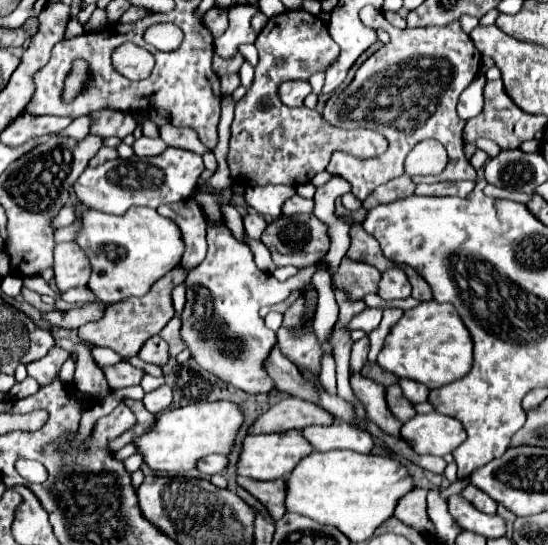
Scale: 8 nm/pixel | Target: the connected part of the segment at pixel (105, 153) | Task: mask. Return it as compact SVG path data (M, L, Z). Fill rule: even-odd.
M104 145L104 147L92 157L90 165L96 167L96 165L102 165L102 163L106 163L106 161L110 161L110 159L116 159L116 157L118 157L118 151L112 149L112 147L106 147L106 145Z

